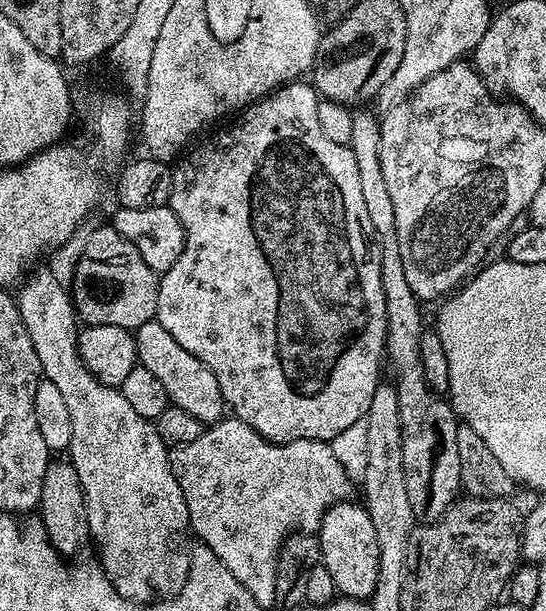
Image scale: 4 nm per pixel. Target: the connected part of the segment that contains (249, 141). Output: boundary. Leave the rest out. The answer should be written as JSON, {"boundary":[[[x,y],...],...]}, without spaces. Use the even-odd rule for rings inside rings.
{"boundary":[[[308,82],[285,84],[260,97],[255,104],[243,109],[239,113],[240,120],[234,121],[225,132],[216,132],[213,136],[205,135],[201,144],[193,143],[175,161],[167,203],[182,224],[184,245],[182,252],[178,254],[178,262],[174,262],[174,266],[170,266],[170,270],[160,276],[155,319],[175,338],[178,346],[190,350],[190,354],[194,354],[194,358],[198,358],[198,362],[202,362],[210,370],[210,374],[218,378],[222,398],[231,415],[249,424],[259,436],[266,437],[273,444],[289,444],[295,440],[331,442],[342,430],[349,429],[354,422],[365,418],[370,410],[371,398],[382,383],[380,359],[383,361],[386,356],[388,331],[380,254],[376,247],[370,214],[366,214],[366,202],[362,198],[358,162],[354,162],[354,154],[349,145],[338,145],[326,138],[318,122],[318,104],[318,93]]]}

